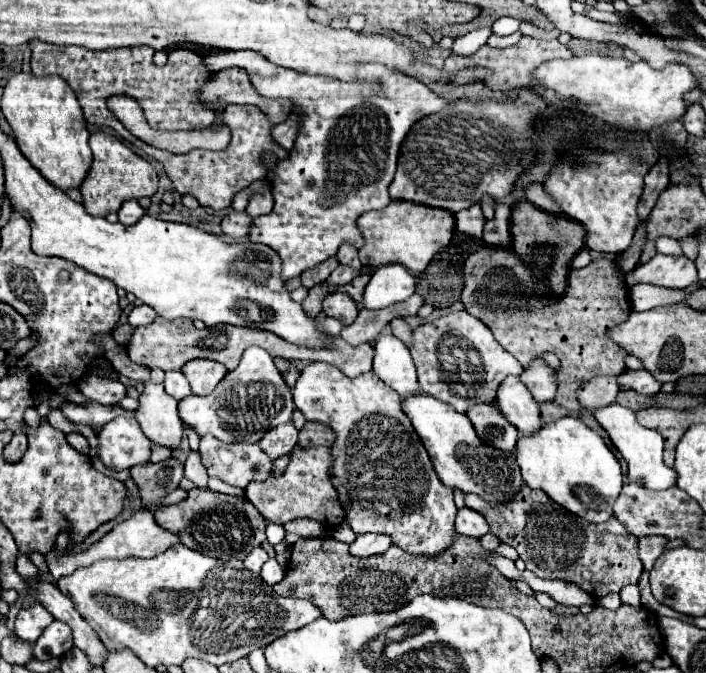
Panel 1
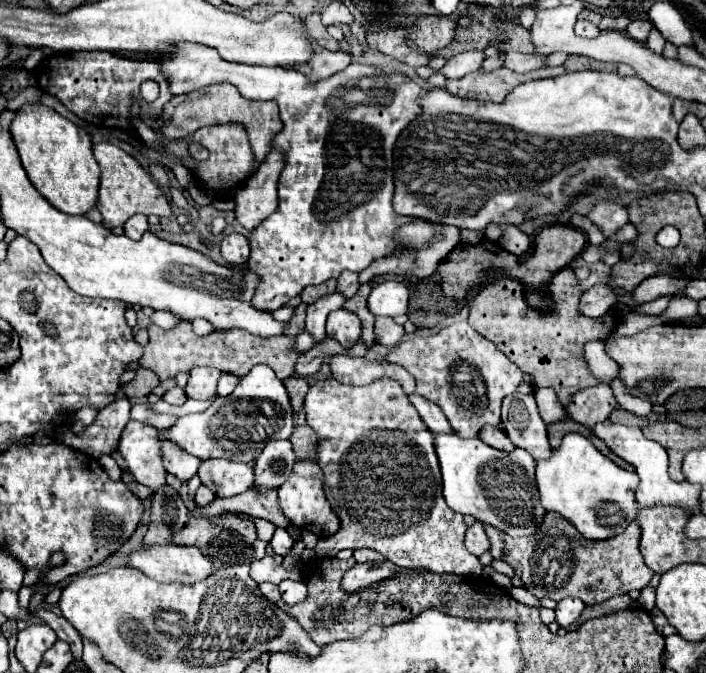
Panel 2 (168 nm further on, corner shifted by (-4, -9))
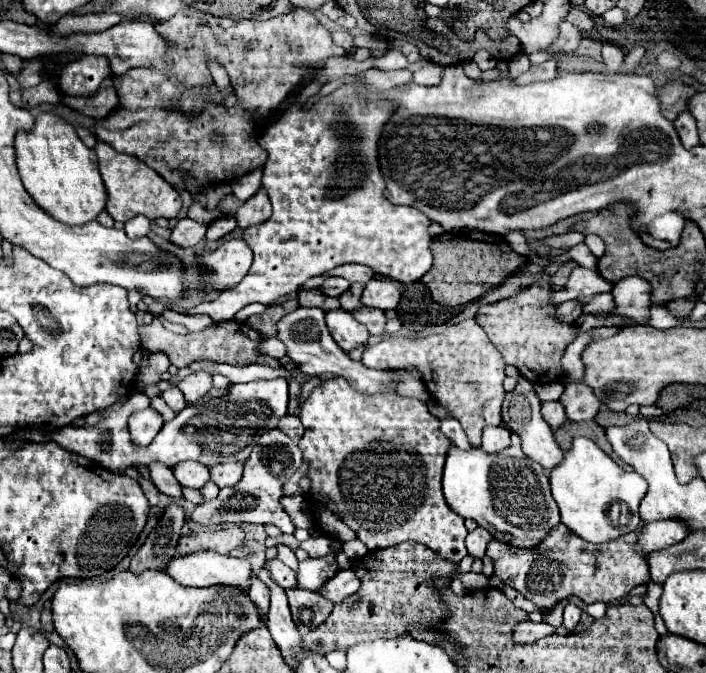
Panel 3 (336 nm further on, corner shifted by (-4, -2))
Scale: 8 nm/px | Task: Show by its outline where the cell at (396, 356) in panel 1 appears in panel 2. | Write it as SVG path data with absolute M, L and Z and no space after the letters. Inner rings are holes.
M416 392L410 394L408 398L410 398L410 404L418 410L420 418L426 422L426 426L428 426L432 432L452 432L450 422L446 420L446 416L444 416L444 412L440 410L440 406L436 406L434 402L426 400L424 396L420 396L420 394L416 394Z

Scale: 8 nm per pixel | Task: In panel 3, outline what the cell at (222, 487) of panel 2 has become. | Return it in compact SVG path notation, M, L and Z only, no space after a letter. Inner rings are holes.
M224 463L224 465L214 465L210 469L210 479L222 489L222 487L232 487L240 481L242 477L242 463Z

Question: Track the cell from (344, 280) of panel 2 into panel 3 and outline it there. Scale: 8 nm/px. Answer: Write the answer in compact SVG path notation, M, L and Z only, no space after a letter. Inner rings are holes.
M326 277L326 281L320 285L320 291L328 297L340 297L348 287L350 283L342 277Z

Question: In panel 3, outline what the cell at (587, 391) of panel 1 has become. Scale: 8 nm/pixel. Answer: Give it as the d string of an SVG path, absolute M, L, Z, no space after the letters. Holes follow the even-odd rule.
M582 381L566 385L558 401L564 405L566 417L570 421L592 421L602 405L596 395L592 395L592 389L586 387Z

